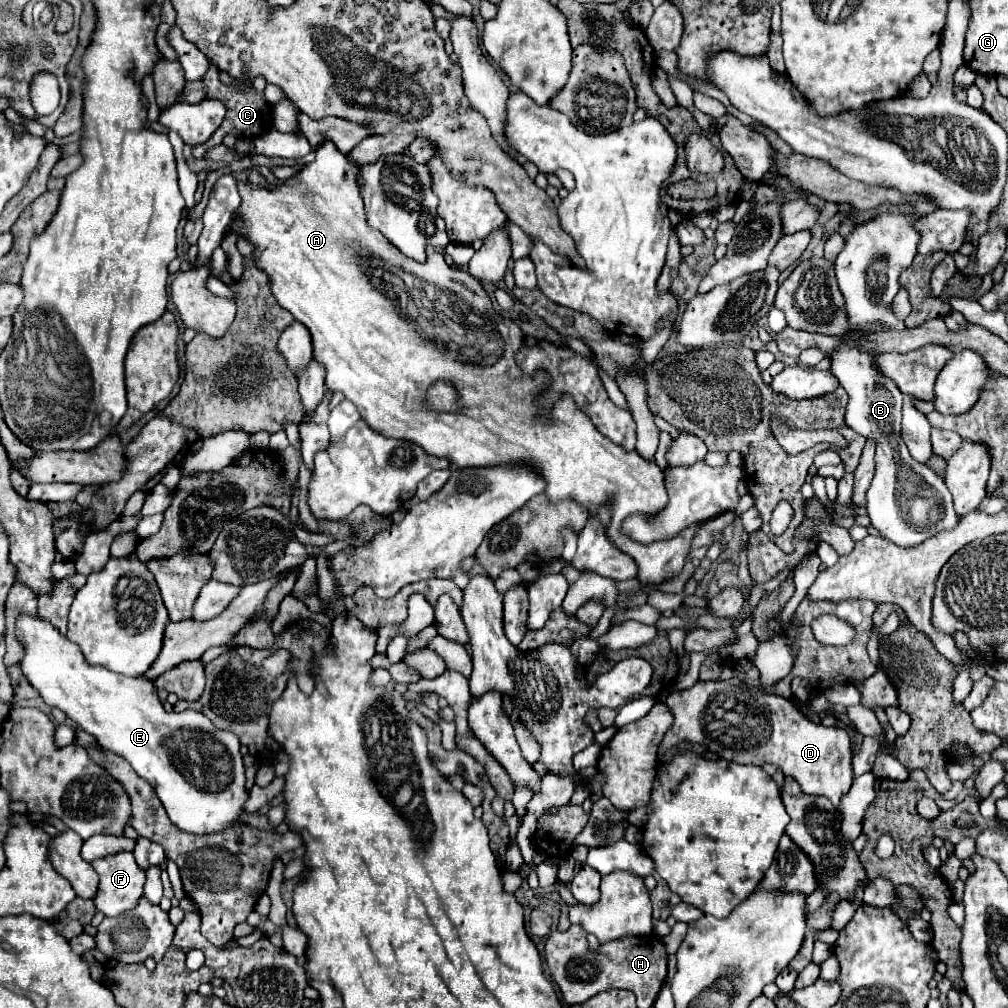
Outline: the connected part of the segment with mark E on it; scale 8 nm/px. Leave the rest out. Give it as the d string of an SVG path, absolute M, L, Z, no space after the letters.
M19 616L17 634L27 650L21 660L23 674L29 678L31 686L39 690L45 704L51 708L61 708L79 728L95 736L105 752L113 752L125 758L141 778L155 786L167 816L177 828L189 834L219 834L229 826L241 824L241 816L245 812L243 806L249 800L249 790L245 788L245 766L239 752L241 744L233 732L215 730L211 720L197 710L165 712L157 698L157 688L147 676L131 678L87 664L77 644L71 644L65 636L59 634L59 630L45 624L45 620L37 616Z

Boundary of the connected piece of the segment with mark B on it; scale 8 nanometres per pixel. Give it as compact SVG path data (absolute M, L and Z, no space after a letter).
M857 332L845 336L847 344L843 344L831 356L831 372L839 378L839 384L849 394L845 422L861 436L877 442L877 474L871 482L871 488L867 490L867 510L871 526L875 526L881 536L899 546L919 544L935 536L937 532L953 530L961 518L953 508L953 498L947 484L939 480L939 476L929 466L919 464L911 458L907 446L903 444L903 438L899 436L903 394L893 384L893 380L881 376L875 366L875 354L853 346L853 340L857 336Z

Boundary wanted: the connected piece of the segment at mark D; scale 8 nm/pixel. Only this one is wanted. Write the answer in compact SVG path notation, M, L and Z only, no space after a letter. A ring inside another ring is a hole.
M729 678L697 682L689 690L673 692L665 704L671 708L675 724L663 738L659 756L679 740L689 740L693 744L703 744L707 750L731 762L755 766L763 766L763 762L777 764L785 776L793 776L799 782L803 792L825 796L835 808L839 808L843 794L847 794L853 784L849 734L843 728L827 728L807 720L787 698L757 692L739 678Z

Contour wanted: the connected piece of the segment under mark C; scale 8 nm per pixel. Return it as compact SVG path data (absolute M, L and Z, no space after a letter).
M209 62L209 70L207 70L207 74L203 76L203 84L205 84L205 88L207 88L207 98L215 98L215 100L221 100L221 102L225 102L225 106L227 106L227 116L225 116L225 124L221 124L217 130L215 130L215 134L207 140L207 144L197 144L197 146L193 146L193 156L195 158L203 158L205 156L205 152L207 152L207 148L211 148L211 146L217 146L217 144L221 144L221 140L227 136L227 134L233 134L233 136L243 136L243 138L259 138L259 136L263 136L263 132L267 132L269 128L271 128L271 104L265 100L265 94L263 92L257 92L253 86L251 88L245 88L245 90L235 90L235 88L229 88L229 86L225 86L223 82L219 82L219 68L213 64L213 62Z

